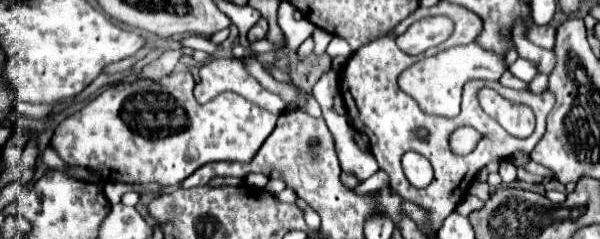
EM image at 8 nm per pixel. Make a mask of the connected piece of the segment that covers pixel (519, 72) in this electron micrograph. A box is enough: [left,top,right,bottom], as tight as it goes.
[510,59,538,83]

